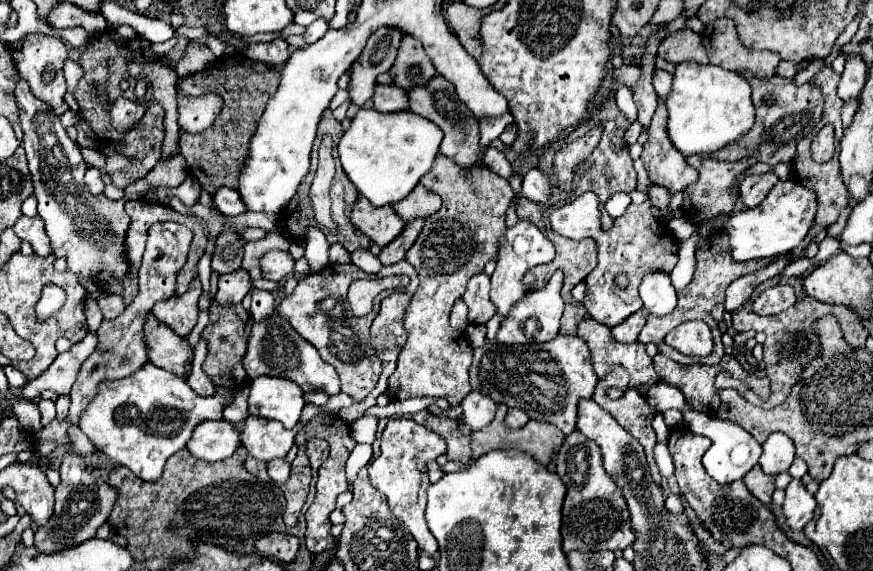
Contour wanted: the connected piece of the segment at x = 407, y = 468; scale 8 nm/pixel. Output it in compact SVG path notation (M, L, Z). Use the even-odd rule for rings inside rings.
M390 419L382 433L382 455L370 465L372 485L386 495L390 511L404 521L412 537L418 541L418 547L428 555L438 551L438 541L432 537L424 517L426 489L430 485L426 463L434 461L440 453L446 453L446 441L438 433L414 423L412 419Z

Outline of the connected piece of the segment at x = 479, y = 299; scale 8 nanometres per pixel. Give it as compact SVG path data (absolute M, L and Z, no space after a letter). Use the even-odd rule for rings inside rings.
M478 273L470 277L466 293L462 295L464 303L468 305L468 321L474 325L484 325L494 313L496 307L488 297L490 293L490 277L486 273Z

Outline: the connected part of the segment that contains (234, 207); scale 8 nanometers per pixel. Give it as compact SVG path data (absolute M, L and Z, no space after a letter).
M218 189L214 195L214 205L224 215L240 215L246 211L246 205L236 189Z

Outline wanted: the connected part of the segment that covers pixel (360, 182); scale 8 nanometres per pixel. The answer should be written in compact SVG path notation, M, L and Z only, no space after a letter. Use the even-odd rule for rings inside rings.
M360 109L338 143L338 157L358 193L372 205L384 207L404 199L420 177L432 169L440 141L440 129L412 111L380 113L376 109Z

